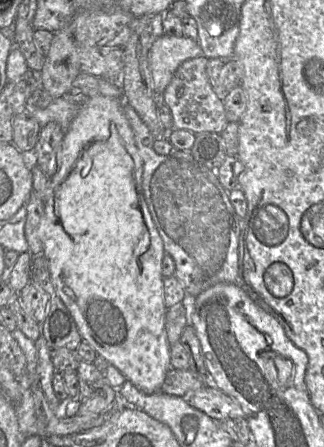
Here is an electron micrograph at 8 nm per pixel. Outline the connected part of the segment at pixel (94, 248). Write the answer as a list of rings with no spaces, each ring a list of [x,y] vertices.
[[[102,95],[87,97],[86,104],[71,122],[65,132],[60,149],[56,155],[55,173],[48,177],[44,197],[44,215],[41,217],[39,237],[43,243],[42,255],[45,257],[54,290],[70,312],[83,341],[95,352],[116,367],[125,378],[147,394],[159,390],[170,365],[170,348],[165,330],[167,308],[163,298],[162,259],[165,254],[163,241],[154,225],[142,188],[143,162],[137,149],[133,131],[123,110],[123,98],[110,98]]]

